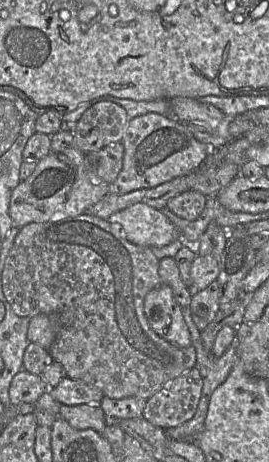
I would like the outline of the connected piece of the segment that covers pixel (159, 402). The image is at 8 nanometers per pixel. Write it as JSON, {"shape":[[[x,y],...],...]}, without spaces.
{"shape":[[[197,368],[167,382],[148,398],[142,417],[162,429],[177,427],[190,420],[201,397],[202,380]]]}

